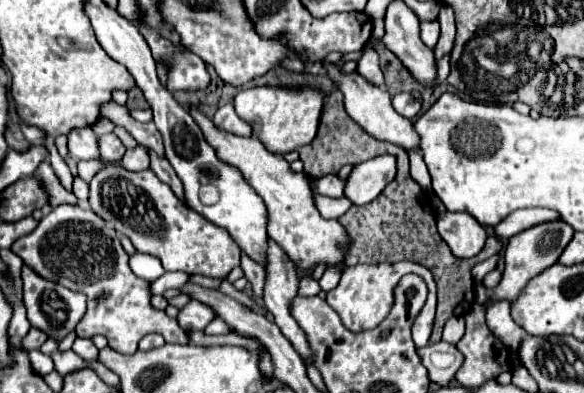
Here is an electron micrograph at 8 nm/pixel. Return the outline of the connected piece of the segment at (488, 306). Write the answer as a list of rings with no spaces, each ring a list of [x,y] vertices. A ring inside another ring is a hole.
[[[485,299],[485,321],[487,327],[491,329],[491,333],[503,341],[503,345],[517,349],[519,343],[527,337],[527,333],[523,333],[523,329],[519,329],[519,325],[515,325],[509,309],[511,303],[505,299],[493,301],[493,299]]]

